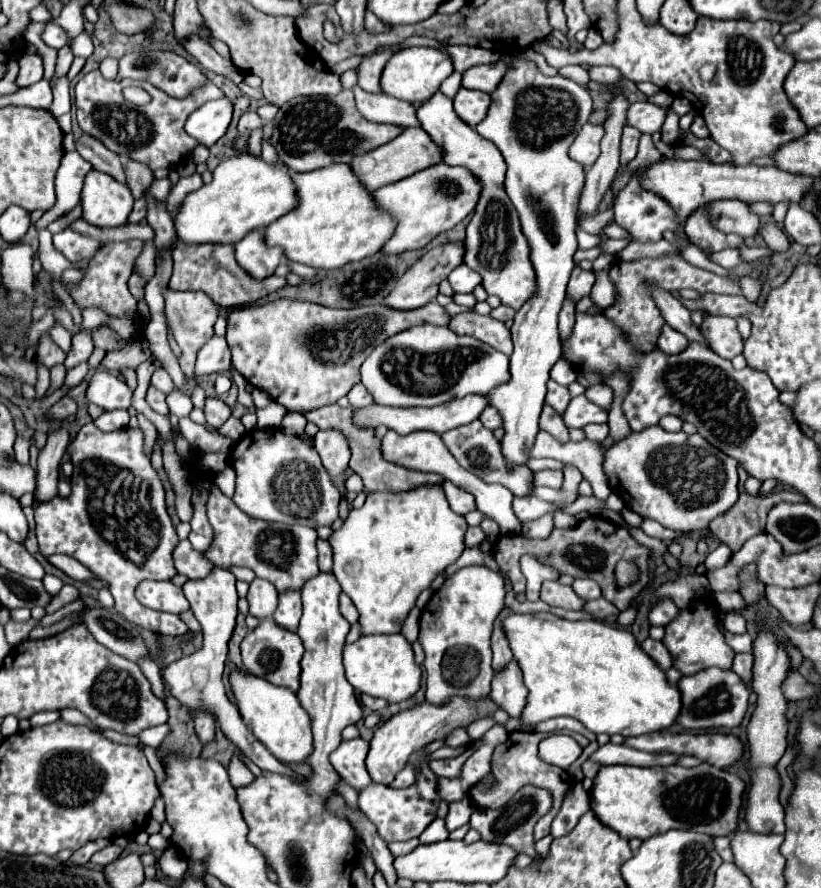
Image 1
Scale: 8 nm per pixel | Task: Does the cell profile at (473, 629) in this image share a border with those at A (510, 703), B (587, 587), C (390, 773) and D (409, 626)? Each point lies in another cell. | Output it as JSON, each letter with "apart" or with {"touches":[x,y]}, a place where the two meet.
{"A":{"touches":[490,684]},"B":"apart","C":{"touches":[455,696]},"D":{"touches":[419,624]}}

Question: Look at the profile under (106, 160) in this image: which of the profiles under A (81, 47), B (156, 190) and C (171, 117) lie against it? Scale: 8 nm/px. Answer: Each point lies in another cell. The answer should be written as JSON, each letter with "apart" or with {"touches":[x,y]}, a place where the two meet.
{"A":"apart","B":"apart","C":{"touches":[104,145]}}

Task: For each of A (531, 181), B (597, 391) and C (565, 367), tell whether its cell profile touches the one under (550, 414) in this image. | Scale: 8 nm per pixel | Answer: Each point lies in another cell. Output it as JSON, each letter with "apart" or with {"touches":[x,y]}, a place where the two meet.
{"A":{"touches":[539,417]},"B":"apart","C":"apart"}

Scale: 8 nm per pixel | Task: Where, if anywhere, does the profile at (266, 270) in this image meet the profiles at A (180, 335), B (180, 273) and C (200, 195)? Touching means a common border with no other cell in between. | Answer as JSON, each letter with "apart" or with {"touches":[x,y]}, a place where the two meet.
{"A":"apart","B":{"touches":[245,270]},"C":{"touches":[248,233]}}

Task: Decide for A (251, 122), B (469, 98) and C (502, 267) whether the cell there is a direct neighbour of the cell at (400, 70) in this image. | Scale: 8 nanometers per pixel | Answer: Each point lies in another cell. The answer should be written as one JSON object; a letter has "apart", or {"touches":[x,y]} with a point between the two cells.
{"A":"apart","B":"apart","C":{"touches":[431,96]}}

